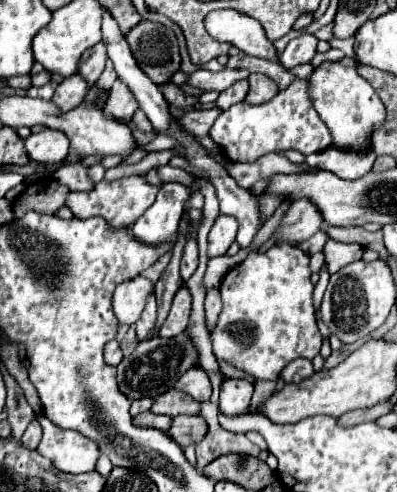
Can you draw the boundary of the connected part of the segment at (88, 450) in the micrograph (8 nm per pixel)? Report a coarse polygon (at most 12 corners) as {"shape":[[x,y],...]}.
{"shape":[[43,414],[37,450],[71,474],[95,470],[95,440]]}

